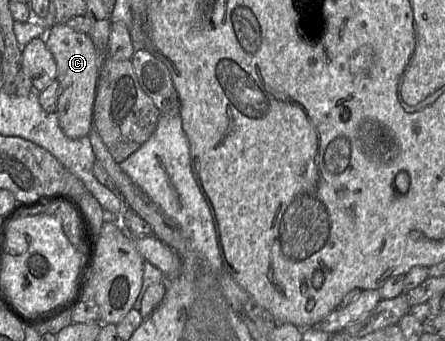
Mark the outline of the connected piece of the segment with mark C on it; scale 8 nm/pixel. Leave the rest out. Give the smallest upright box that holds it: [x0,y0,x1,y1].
[43,23,101,139]

